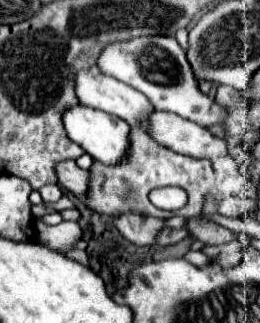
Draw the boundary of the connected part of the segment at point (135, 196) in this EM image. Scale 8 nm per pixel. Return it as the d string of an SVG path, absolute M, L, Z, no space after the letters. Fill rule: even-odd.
M133 127L129 133L129 149L121 163L103 165L101 161L93 161L89 169L89 185L87 185L87 193L83 195L83 203L101 215L119 215L119 213L125 213L127 209L133 209L137 213L161 217L161 219L169 219L175 215L191 217L201 213L203 199L205 199L205 185L209 187L211 173L213 173L211 161L169 151L167 147L151 141L151 137L145 131ZM167 185L175 185L187 191L189 201L185 207L177 211L163 211L151 205L149 191L155 187L167 187Z

